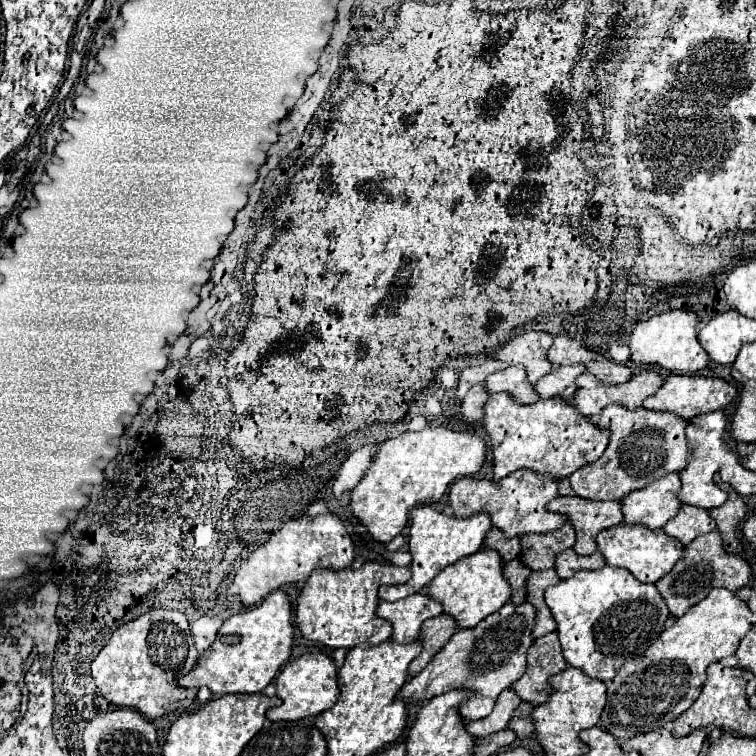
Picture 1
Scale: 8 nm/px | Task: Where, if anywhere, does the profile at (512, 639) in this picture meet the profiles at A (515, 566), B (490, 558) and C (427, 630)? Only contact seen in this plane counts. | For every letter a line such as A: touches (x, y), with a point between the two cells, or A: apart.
A: touches (516, 605)
B: touches (484, 618)
C: touches (434, 655)

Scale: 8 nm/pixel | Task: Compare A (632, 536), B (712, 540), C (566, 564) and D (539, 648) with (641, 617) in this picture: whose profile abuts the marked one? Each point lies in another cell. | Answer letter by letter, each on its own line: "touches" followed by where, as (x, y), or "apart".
A: touches (630, 573)
B: touches (663, 600)
C: touches (583, 570)
D: touches (561, 648)

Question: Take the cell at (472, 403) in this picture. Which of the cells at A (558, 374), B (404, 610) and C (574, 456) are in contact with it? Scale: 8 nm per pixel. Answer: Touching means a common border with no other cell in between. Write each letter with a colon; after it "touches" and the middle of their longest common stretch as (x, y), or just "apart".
A: apart
B: apart
C: touches (483, 407)

